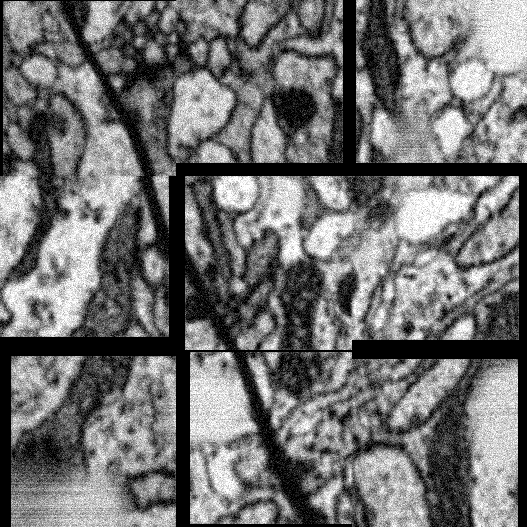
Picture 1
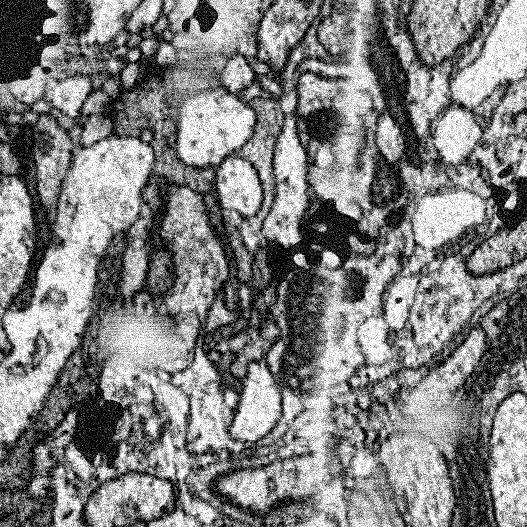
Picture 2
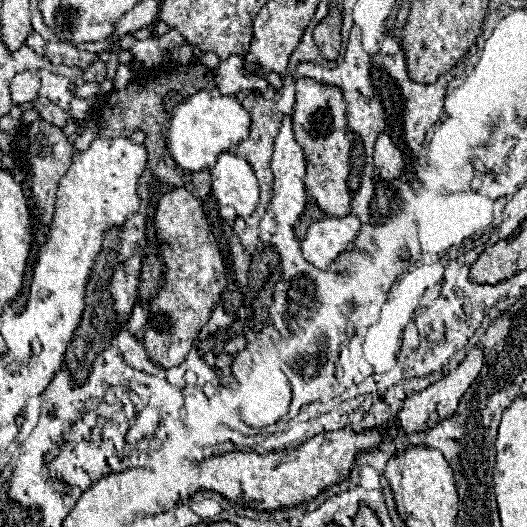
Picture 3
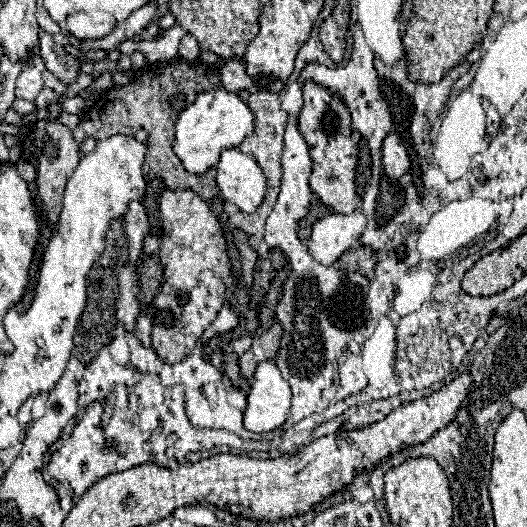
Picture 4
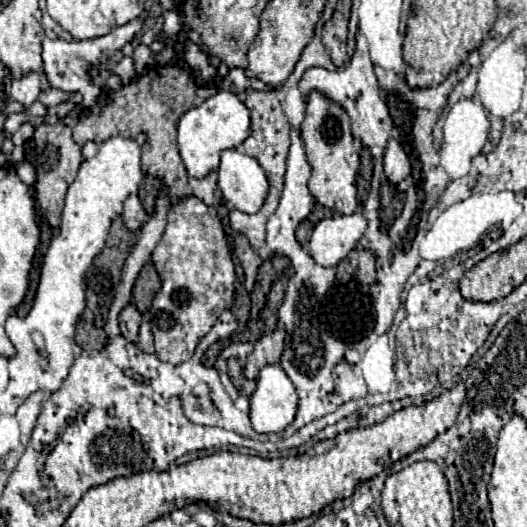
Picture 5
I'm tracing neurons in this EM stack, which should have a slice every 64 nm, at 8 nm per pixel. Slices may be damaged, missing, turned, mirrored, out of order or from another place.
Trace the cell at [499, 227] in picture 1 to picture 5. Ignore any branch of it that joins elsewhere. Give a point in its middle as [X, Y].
[497, 276]

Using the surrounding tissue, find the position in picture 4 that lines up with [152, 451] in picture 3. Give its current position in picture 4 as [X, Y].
[156, 445]

